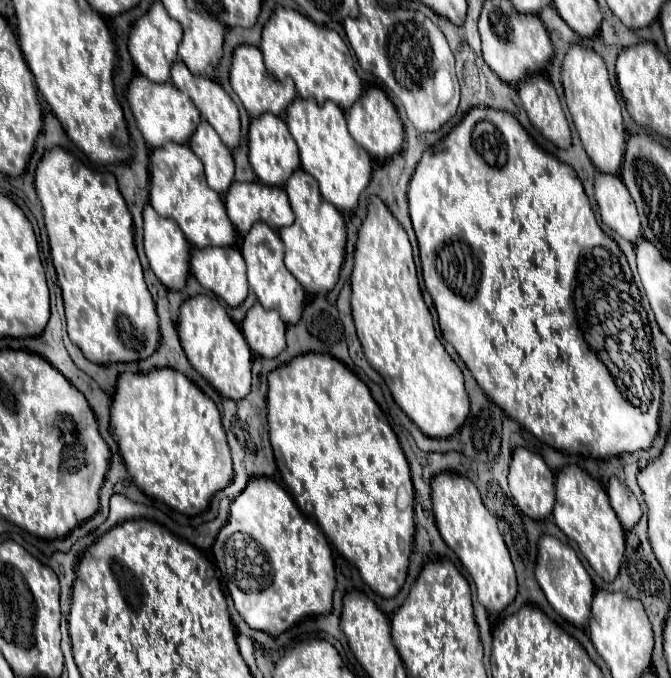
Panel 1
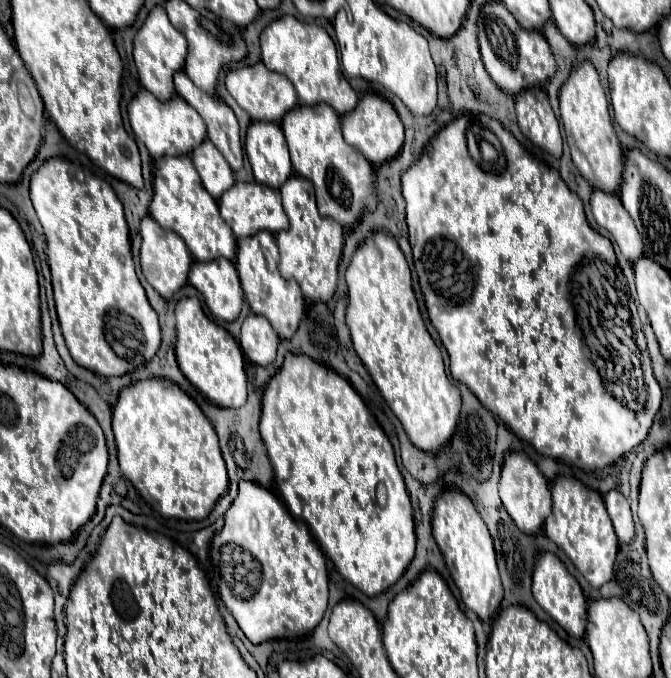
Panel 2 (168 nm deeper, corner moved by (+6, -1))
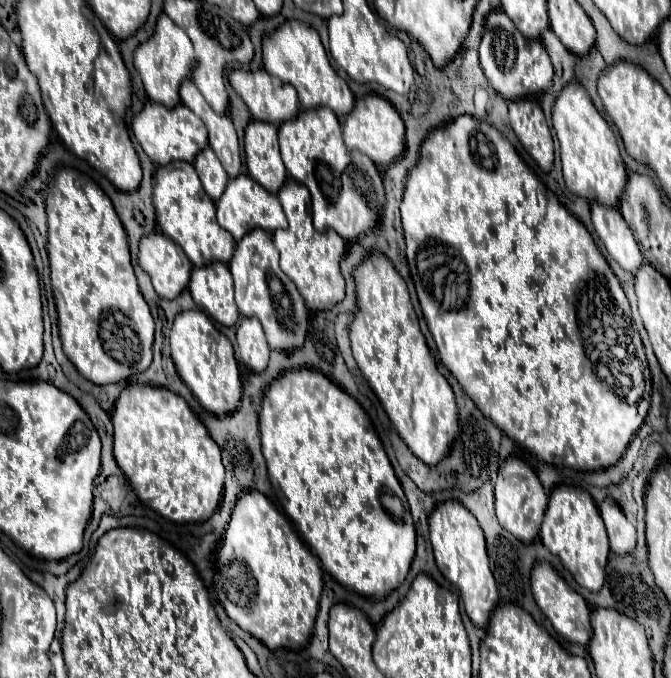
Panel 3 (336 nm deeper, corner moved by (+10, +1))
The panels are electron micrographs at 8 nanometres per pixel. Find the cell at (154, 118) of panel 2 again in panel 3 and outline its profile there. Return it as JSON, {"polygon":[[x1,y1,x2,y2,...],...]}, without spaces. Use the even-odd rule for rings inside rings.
{"polygon":[[148,100,144,108,134,116,132,132,140,142,140,146,144,148,144,152,150,156,150,160,160,166,168,164,170,160,192,162,194,156,208,144,206,128,202,126,202,120,196,114,190,114,190,110,186,110,186,106,182,104,174,108,166,108]]}

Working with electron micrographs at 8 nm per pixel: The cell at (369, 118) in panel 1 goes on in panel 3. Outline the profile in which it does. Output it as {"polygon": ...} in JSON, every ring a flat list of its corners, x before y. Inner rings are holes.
{"polygon":[[366,94,356,100,352,112,344,118,344,142,350,150,360,150,374,164,388,166,404,152,404,122,396,108,378,94]]}

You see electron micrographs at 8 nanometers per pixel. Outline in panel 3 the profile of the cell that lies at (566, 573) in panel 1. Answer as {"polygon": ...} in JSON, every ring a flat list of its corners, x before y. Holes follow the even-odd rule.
{"polygon":[[538,562,532,570,532,578,530,578,530,584,532,584,532,594,534,594,534,600,538,604,538,608,544,612,544,616,552,622,554,630,566,638,568,642,574,642,574,644,588,644,590,636,592,636,592,628,590,628,590,606,586,604,586,600,574,592,566,580,548,564,548,562]]}

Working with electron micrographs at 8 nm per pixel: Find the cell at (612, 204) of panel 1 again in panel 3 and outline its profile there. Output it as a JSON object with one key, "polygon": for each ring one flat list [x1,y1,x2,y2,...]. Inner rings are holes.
{"polygon":[[592,204,592,222,610,256,624,270,636,272,642,266,644,258,638,242,634,242,634,234,630,234,630,228,626,226,626,222,622,222,622,214,618,214,618,208]]}

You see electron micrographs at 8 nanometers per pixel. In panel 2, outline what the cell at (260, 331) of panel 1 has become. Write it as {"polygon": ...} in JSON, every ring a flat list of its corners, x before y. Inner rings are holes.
{"polygon":[[248,314,242,324,240,334,240,348,246,358,258,366,268,366,276,360,278,348,278,334,272,330,270,322,264,316]]}

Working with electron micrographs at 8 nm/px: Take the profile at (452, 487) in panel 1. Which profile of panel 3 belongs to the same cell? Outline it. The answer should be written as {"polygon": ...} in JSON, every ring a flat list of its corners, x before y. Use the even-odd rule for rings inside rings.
{"polygon":[[446,500,438,504,430,514,430,542,434,548,438,570,460,590,466,614,476,626,486,628,490,614,498,602,498,588,490,570,486,540,482,538,478,520,458,500]]}

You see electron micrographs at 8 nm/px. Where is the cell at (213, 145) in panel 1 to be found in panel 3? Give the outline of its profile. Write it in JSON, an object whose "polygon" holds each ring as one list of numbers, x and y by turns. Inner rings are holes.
{"polygon":[[210,146,198,152,194,160,194,168,200,176,206,194,216,202,228,184,228,174,226,170,222,170,222,164,218,162,218,156,214,154,214,150,210,150]]}

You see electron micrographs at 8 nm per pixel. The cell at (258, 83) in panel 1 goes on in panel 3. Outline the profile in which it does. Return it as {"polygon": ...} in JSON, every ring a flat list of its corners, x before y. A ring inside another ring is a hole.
{"polygon":[[230,70,228,80,256,120,280,126,300,110,294,86,280,82,266,70]]}

